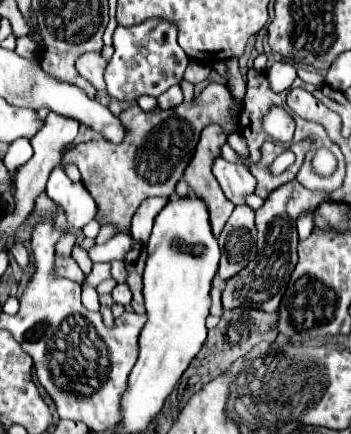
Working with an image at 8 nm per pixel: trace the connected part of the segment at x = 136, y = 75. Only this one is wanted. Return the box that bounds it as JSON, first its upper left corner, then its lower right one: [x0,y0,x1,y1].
[105,19,189,101]

